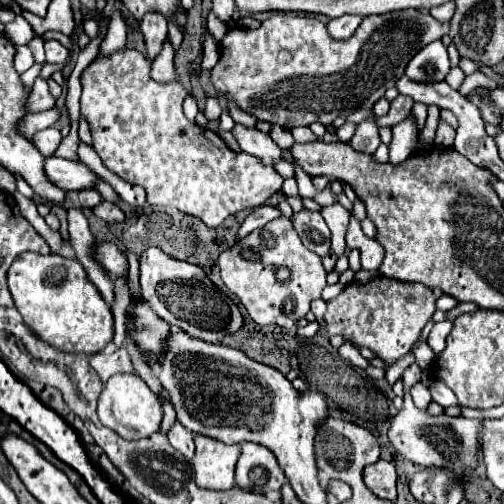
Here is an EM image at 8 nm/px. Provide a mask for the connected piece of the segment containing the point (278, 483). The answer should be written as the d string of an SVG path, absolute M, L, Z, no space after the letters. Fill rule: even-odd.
M242 443L242 455L236 463L236 487L266 495L278 491L286 483L286 477L266 447L256 443Z

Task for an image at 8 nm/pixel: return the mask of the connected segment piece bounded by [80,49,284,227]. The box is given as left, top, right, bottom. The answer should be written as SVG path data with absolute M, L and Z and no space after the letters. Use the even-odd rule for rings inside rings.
M120 49L112 55L98 55L80 75L82 97L80 113L90 125L94 139L94 151L102 157L102 163L122 177L142 185L148 193L150 205L176 207L178 211L202 219L208 227L218 227L228 215L236 215L242 209L254 209L270 199L282 187L282 177L274 167L262 165L250 153L234 153L218 133L198 127L182 113L182 101L188 91L180 83L158 83L150 77L150 65L136 49Z

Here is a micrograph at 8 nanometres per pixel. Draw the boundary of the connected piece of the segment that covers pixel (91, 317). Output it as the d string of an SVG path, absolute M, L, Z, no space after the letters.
M22 253L8 271L8 285L24 323L48 345L66 353L94 355L112 341L114 321L110 305L76 259L54 253Z

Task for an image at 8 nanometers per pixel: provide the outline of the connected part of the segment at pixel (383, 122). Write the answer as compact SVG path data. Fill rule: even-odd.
M398 95L390 105L392 105L390 107L390 113L386 117L376 117L378 127L392 127L392 125L400 123L402 119L406 119L410 115L410 109L412 109L414 101L412 101L412 97Z

